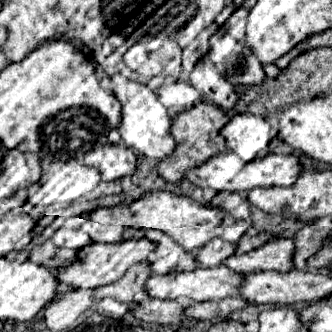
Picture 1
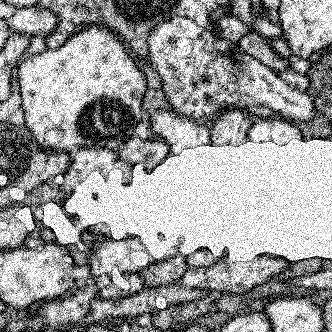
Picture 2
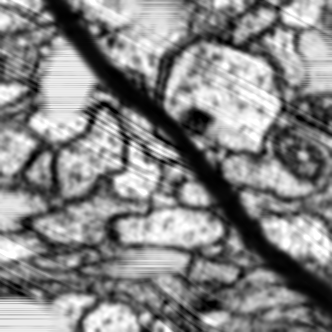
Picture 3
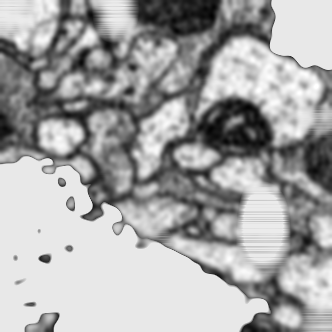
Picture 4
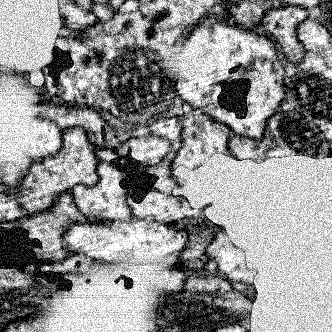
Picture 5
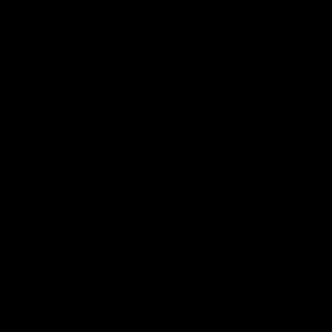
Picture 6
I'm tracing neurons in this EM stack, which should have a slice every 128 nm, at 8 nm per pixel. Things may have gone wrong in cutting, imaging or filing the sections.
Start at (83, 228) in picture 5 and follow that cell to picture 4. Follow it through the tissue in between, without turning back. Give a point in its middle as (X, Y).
(233, 261)

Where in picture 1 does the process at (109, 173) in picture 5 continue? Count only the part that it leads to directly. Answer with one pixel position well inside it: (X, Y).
(145, 125)

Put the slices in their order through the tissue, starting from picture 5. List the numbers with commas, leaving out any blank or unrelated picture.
5, 3, 2, 4, 1

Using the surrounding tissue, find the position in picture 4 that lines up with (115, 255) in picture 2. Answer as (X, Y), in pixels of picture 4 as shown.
(216, 255)

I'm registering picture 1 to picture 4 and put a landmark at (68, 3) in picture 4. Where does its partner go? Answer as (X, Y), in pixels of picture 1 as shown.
(246, 3)

